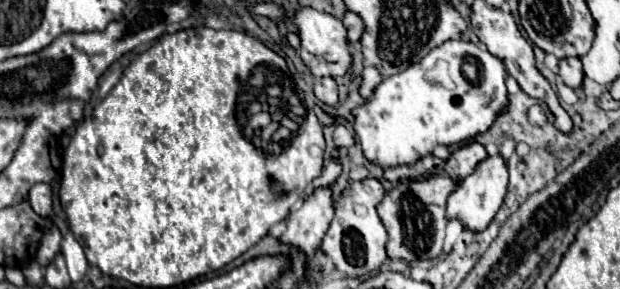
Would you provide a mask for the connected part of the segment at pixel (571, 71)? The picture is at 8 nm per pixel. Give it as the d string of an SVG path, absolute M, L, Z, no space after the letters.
M566 58L566 60L560 60L560 72L558 72L564 82L578 90L582 88L582 82L584 82L584 70L582 70L582 62L580 58Z

